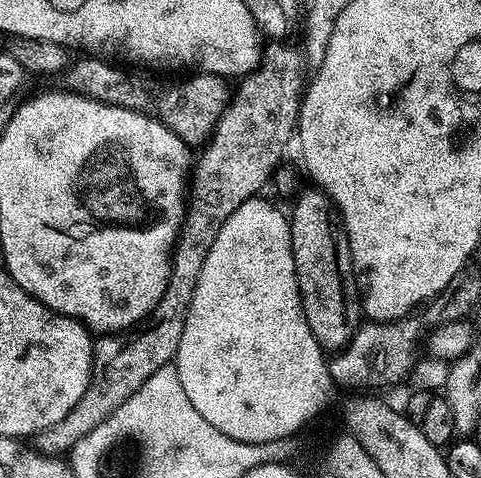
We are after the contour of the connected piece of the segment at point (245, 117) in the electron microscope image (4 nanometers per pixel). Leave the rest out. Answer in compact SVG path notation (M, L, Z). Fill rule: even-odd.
M270 42L267 48L265 45L261 49L258 64L237 81L238 89L235 92L233 89L214 133L201 149L202 157L199 160L197 157L181 236L172 249L168 286L164 286L160 302L132 327L95 339L94 368L90 372L88 390L84 390L84 398L80 398L56 426L38 433L36 447L39 452L57 457L69 453L76 442L92 434L116 406L128 402L160 366L177 357L188 306L192 294L196 294L204 258L208 258L208 250L212 250L212 242L216 242L216 234L220 234L220 226L228 222L236 206L244 206L244 202L255 199L261 193L258 191L270 184L272 170L283 163L286 143L295 139L308 69L305 55L286 43Z

